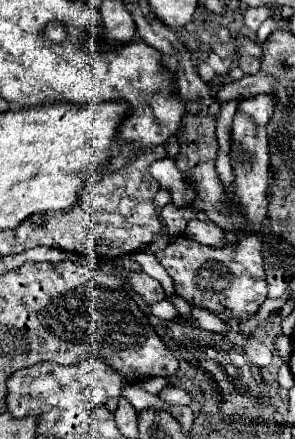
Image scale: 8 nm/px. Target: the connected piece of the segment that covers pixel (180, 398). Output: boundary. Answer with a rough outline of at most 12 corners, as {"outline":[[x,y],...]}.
{"outline":[[168,385],[158,395],[168,405],[190,405],[184,389]]}

